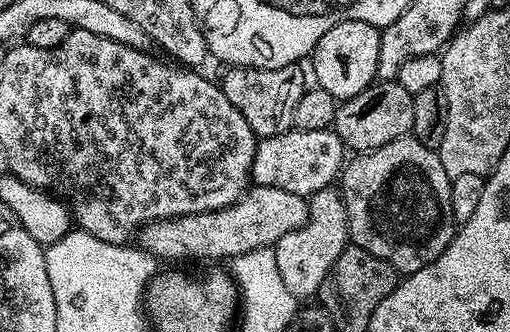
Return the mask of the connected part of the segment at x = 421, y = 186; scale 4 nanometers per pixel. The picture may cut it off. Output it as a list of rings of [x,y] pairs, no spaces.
[[[412,134],[401,136],[371,152],[360,152],[349,157],[340,173],[340,191],[348,214],[350,240],[355,249],[378,260],[388,262],[396,273],[409,274],[436,262],[452,242],[456,221],[452,214],[451,177],[444,170],[435,149],[424,146]]]

